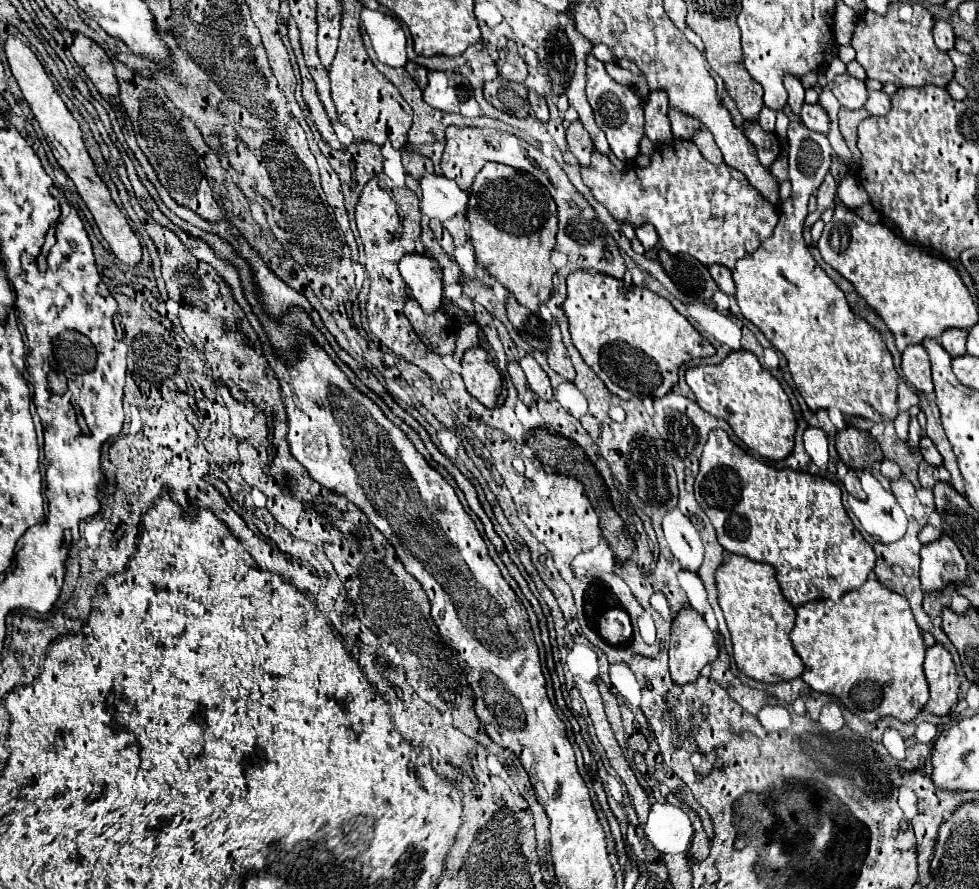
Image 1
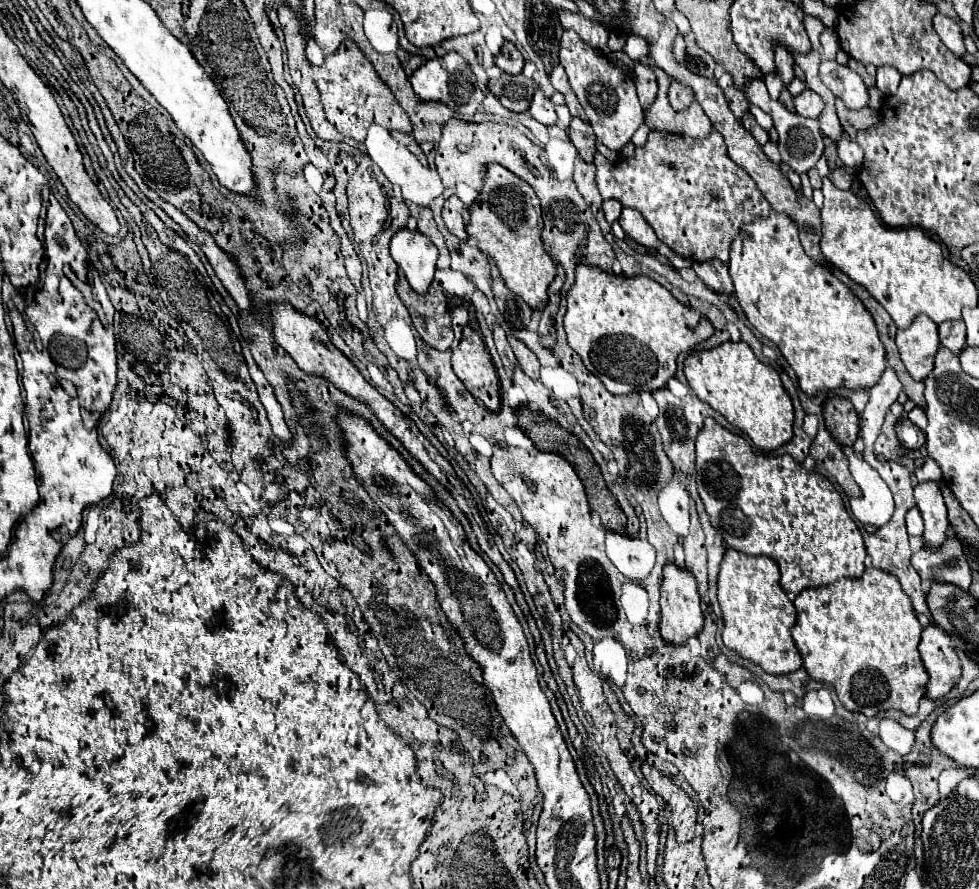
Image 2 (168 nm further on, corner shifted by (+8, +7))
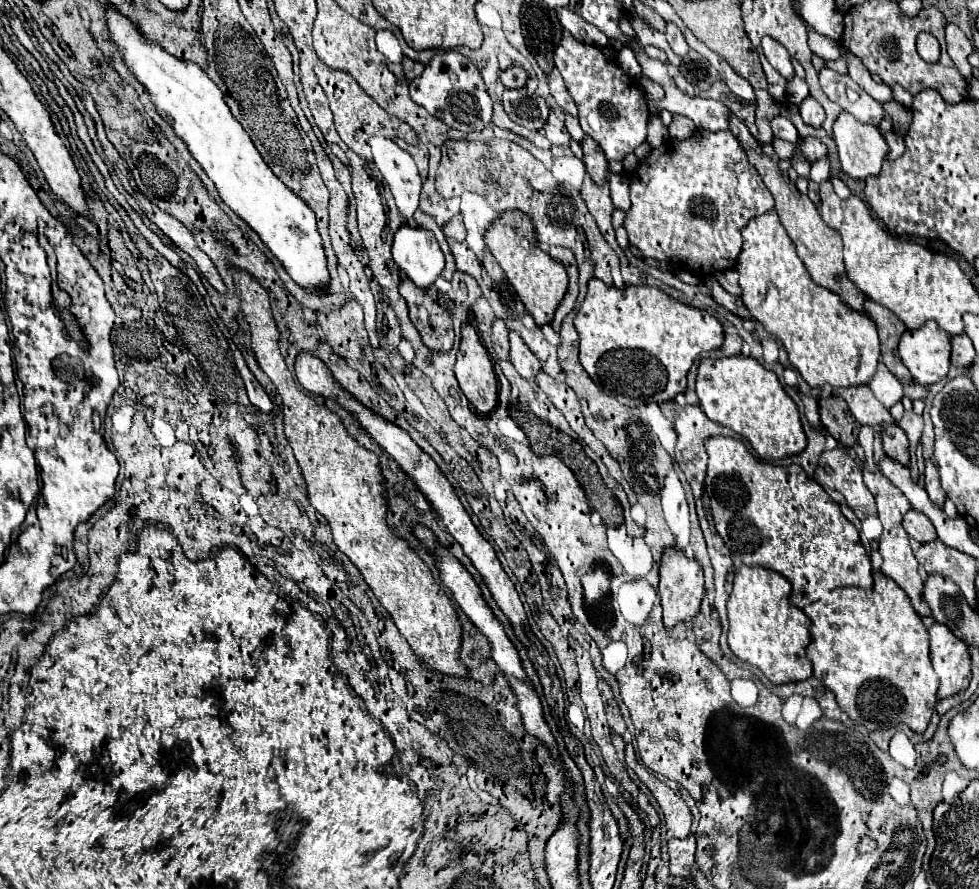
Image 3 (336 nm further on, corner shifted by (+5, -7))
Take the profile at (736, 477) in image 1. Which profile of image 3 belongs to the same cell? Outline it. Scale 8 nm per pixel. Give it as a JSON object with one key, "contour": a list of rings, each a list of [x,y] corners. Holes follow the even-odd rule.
{"contour":[[[709,437],[705,447],[709,455],[705,491],[711,497],[713,523],[723,543],[729,547],[733,559],[745,565],[761,565],[781,573],[791,583],[791,603],[799,609],[819,601],[823,595],[839,587],[871,587],[871,561],[857,529],[841,513],[841,507],[829,497],[829,493],[815,479],[807,477],[799,465],[779,467],[759,461],[741,441],[729,437]]]}

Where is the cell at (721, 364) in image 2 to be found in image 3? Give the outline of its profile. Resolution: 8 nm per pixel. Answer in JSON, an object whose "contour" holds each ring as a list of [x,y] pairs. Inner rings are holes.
{"contour":[[[733,355],[723,359],[703,359],[697,369],[697,397],[711,421],[749,439],[761,459],[771,461],[797,455],[807,445],[797,405],[783,391],[777,375],[753,357]]]}

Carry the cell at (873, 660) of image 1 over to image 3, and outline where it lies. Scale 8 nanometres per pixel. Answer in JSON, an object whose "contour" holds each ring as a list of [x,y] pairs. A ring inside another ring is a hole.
{"contour":[[[875,573],[873,581],[871,589],[843,587],[831,599],[811,603],[803,609],[813,623],[811,643],[807,647],[807,657],[813,663],[813,677],[835,693],[839,707],[855,723],[867,727],[869,731],[905,723],[915,733],[923,733],[937,705],[939,685],[929,659],[929,635],[911,601],[905,599],[903,589],[893,579]]]}

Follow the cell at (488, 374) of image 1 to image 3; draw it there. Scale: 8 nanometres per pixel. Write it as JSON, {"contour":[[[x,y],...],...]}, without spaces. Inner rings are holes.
{"contour":[[[465,323],[461,327],[461,335],[463,337],[455,363],[459,387],[481,415],[491,415],[497,409],[499,401],[497,375],[493,371],[493,363],[471,323]]]}

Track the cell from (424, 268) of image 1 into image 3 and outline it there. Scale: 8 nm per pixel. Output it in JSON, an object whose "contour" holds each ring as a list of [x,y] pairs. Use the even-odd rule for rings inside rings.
{"contour":[[[409,225],[395,233],[393,259],[419,289],[431,287],[445,267],[445,257],[433,233]]]}

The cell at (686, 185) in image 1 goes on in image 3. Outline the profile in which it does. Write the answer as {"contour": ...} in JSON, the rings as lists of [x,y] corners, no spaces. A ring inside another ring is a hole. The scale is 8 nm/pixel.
{"contour":[[[701,129],[685,141],[673,139],[669,145],[653,149],[628,178],[631,209],[627,211],[625,229],[631,245],[635,245],[643,257],[651,257],[661,263],[679,263],[705,275],[733,269],[737,253],[741,251],[741,229],[757,215],[773,209],[771,193],[767,193],[767,187],[749,165],[745,151],[741,151],[731,131],[711,133]]]}

